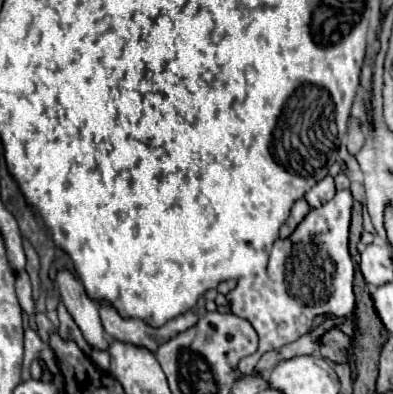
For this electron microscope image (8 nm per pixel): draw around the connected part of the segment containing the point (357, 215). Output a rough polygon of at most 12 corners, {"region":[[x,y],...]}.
{"region":[[354,201],[350,225],[350,255],[358,259],[356,245],[362,235],[362,205]]}

